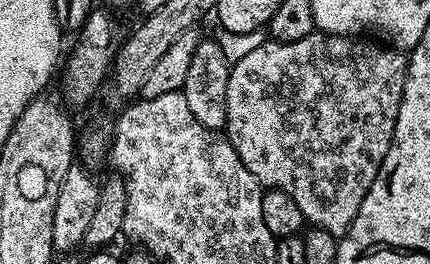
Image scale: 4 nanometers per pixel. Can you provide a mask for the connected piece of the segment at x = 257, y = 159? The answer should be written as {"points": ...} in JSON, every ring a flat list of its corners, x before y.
{"points":[[315,32,304,36,304,40,296,40,295,42,268,40,260,48,248,52,248,56,244,56,239,62,231,65,228,92,226,93,224,130,230,143,236,148,244,168,248,168,248,172,252,172,252,176,256,176,256,180,262,183,263,187,288,192,296,200,296,208,300,208,302,217,307,223,320,226,335,236,345,234,346,229,352,224,356,212,360,212,360,204,364,200,364,196,368,196,368,188,372,188,372,180,376,180,380,164,393,143,396,116,400,112,400,100,404,92,406,63,408,61,407,55,401,50,393,49,386,44,375,44,370,40,357,42,356,39,357,37,354,36]]}

